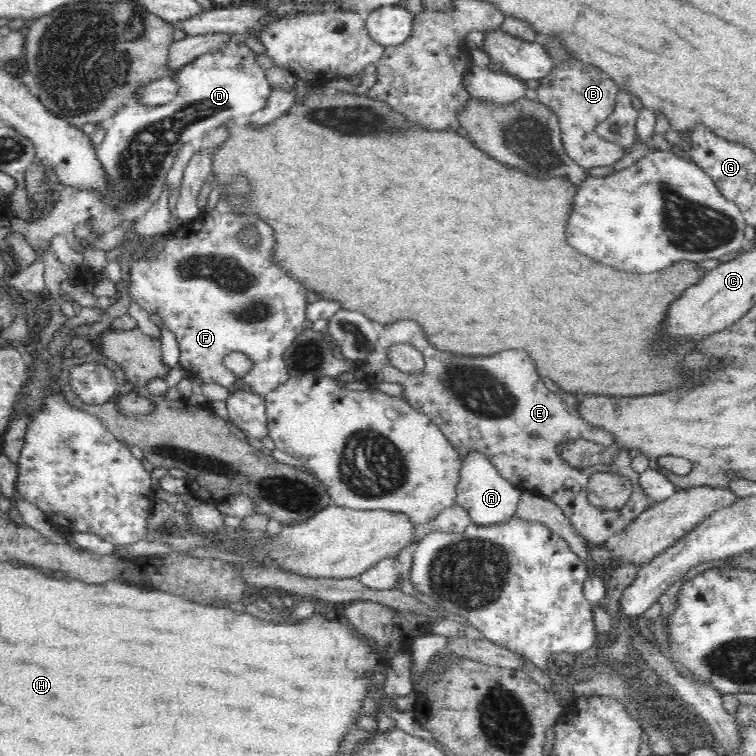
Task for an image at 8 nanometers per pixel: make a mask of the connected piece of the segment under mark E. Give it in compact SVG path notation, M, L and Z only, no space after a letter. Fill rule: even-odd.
M404 320L380 328L373 353L359 365L374 386L381 382L402 384L406 401L414 410L427 414L435 422L460 456L470 449L480 449L502 477L520 489L553 500L582 539L592 546L616 540L636 517L654 505L641 491L639 473L631 467L632 456L628 449L621 448L612 464L596 464L586 470L570 468L558 456L557 444L567 440L584 439L614 446L617 444L616 437L584 419L576 407L579 395L567 391L560 395L548 390L543 377L536 372L534 360L524 350L502 350L488 358L444 354L427 342L416 322ZM396 344L411 344L423 354L423 375L414 377L390 363L390 348ZM600 472L621 474L631 480L633 491L622 508L604 511L590 503L588 484L592 476Z

